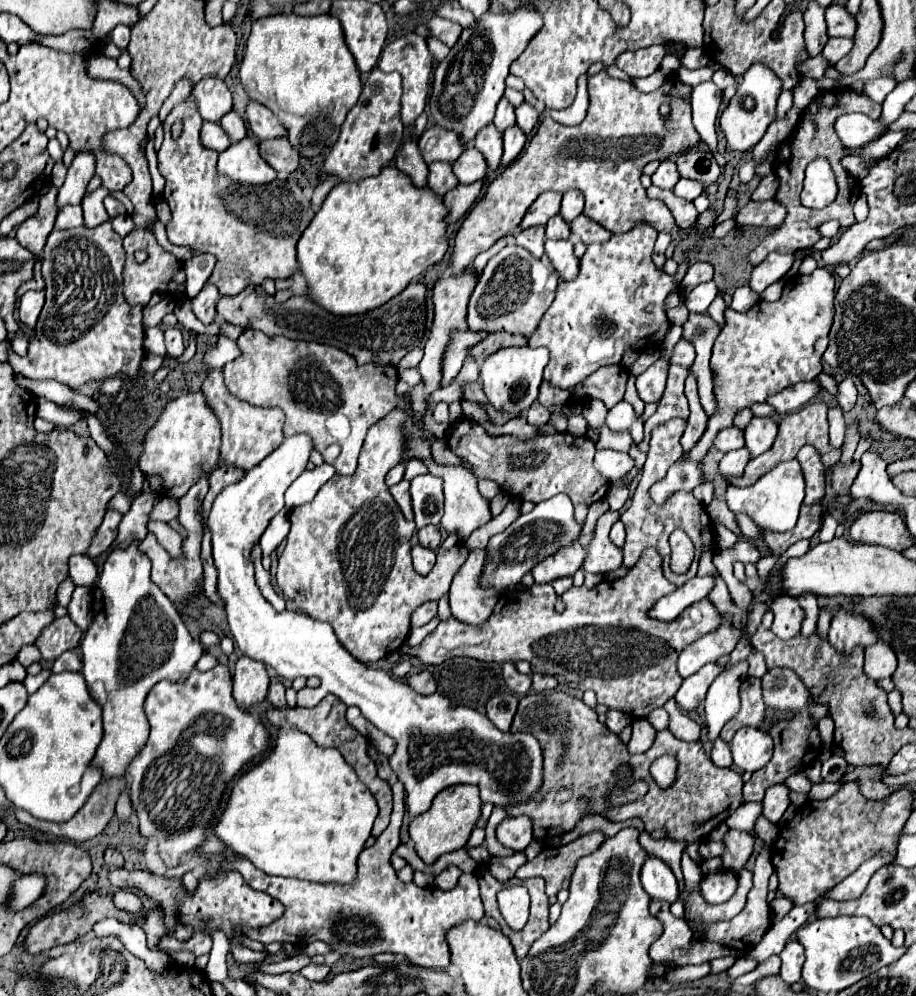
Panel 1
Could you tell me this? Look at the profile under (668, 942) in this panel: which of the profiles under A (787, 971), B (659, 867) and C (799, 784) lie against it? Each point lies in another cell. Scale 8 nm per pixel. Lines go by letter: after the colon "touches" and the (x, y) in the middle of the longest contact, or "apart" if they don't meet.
A: apart
B: touches (661, 902)
C: apart

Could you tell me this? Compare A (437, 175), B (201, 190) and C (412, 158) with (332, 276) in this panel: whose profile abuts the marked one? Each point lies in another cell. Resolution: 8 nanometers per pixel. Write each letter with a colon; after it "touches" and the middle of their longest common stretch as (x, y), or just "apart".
A: touches (434, 191)
B: touches (298, 240)
C: touches (408, 177)

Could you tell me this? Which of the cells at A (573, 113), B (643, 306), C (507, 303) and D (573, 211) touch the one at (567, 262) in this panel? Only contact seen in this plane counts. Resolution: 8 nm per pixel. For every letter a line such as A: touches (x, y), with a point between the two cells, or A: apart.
A: apart
B: touches (576, 276)
C: touches (552, 266)
D: apart

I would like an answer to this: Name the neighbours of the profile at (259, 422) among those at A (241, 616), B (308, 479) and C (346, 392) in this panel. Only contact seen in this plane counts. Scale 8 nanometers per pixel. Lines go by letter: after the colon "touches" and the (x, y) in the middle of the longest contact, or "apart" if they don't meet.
A: touches (267, 455)
B: apart
C: touches (253, 403)

